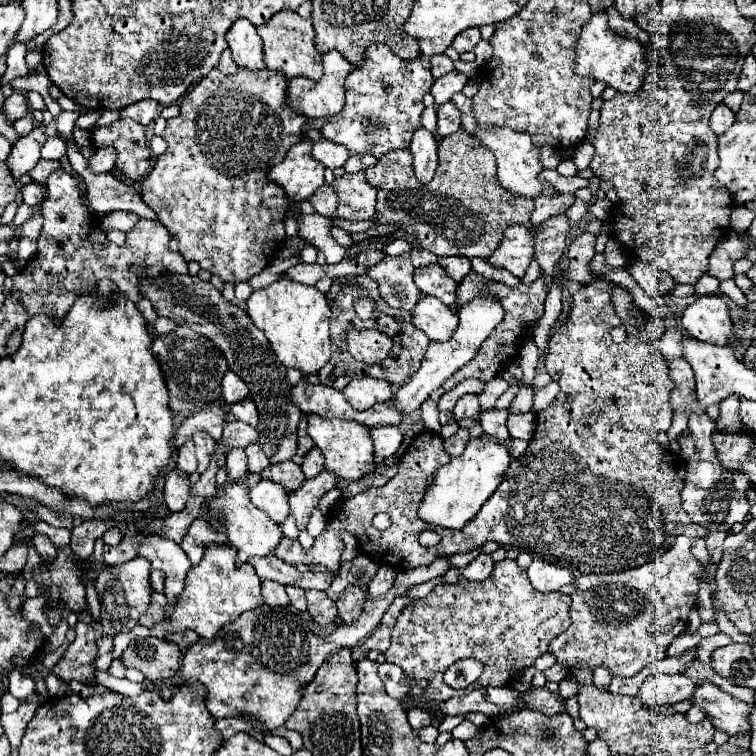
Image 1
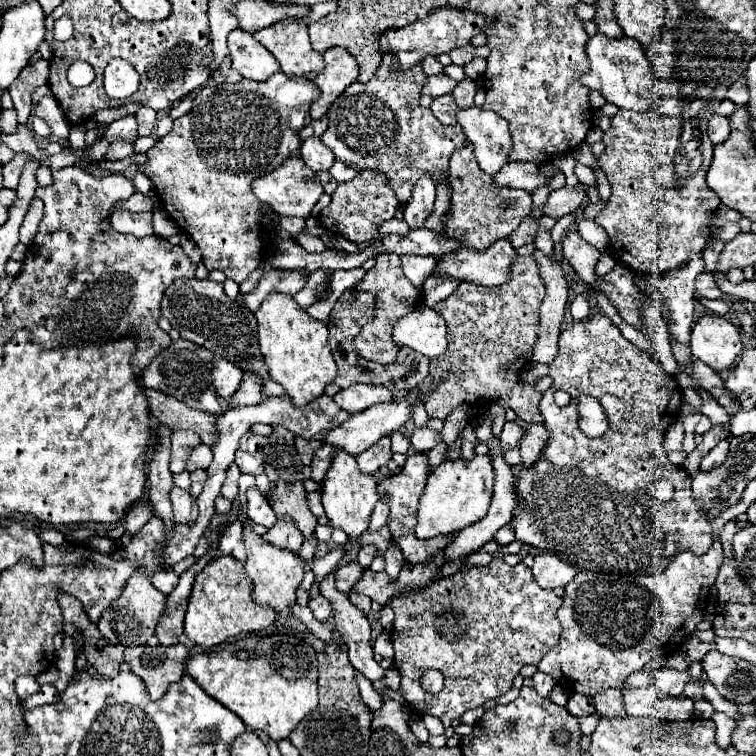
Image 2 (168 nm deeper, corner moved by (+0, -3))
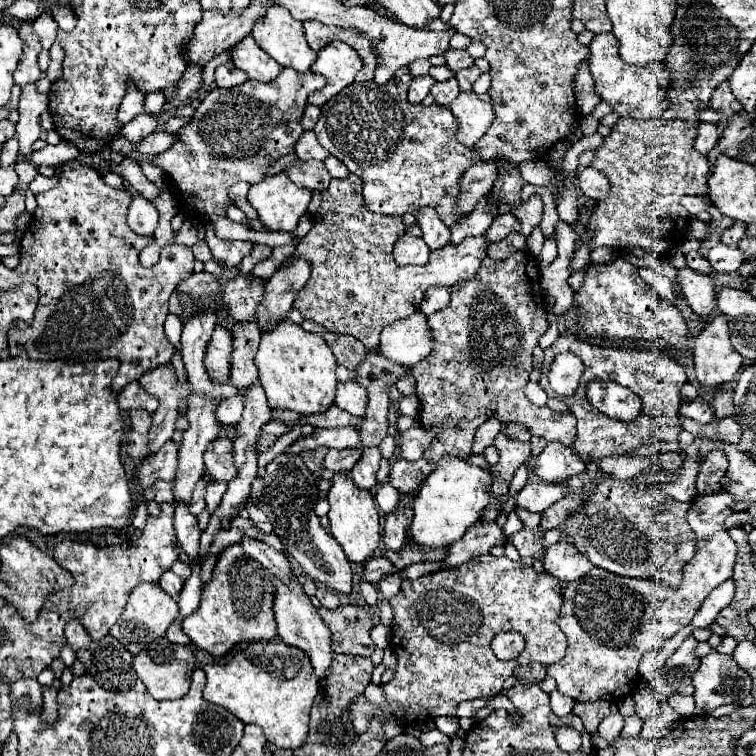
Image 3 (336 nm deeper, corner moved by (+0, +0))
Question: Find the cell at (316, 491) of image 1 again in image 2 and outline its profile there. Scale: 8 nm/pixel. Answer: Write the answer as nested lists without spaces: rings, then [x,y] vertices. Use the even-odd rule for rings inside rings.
[[[291,519],[277,521],[265,535],[261,535],[261,539],[265,543],[275,543],[275,547],[283,547],[285,551],[291,551],[295,555],[299,553],[301,545],[303,545],[303,535],[291,523]]]

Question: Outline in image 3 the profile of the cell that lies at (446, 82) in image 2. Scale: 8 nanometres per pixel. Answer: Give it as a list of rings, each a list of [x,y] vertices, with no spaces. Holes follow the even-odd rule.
[[[427,74],[427,76],[419,76],[419,78],[413,78],[413,80],[411,80],[411,86],[409,86],[409,94],[407,94],[409,102],[419,104],[419,102],[429,94],[429,90],[431,90],[431,86],[433,86],[435,82],[437,82],[437,80],[431,78],[429,74]]]

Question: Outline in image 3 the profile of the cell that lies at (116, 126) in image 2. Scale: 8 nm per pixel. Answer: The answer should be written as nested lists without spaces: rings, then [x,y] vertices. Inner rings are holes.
[[[129,84],[129,90],[127,90],[127,94],[125,94],[125,98],[123,98],[121,106],[119,106],[119,112],[117,112],[117,120],[119,120],[121,126],[125,126],[139,112],[145,112],[143,98],[145,98],[145,94],[139,92],[133,84]]]

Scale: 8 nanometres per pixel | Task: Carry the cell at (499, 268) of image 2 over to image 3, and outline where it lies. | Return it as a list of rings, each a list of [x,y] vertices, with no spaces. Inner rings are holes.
[[[349,174],[343,180],[331,180],[329,188],[321,192],[323,202],[321,202],[317,214],[313,216],[313,228],[295,248],[295,256],[303,256],[303,258],[311,260],[313,270],[311,270],[309,282],[297,294],[293,306],[301,310],[303,318],[315,320],[331,332],[355,336],[367,350],[377,350],[381,330],[387,324],[391,324],[393,320],[407,318],[407,316],[415,314],[423,296],[425,296],[425,290],[431,284],[441,284],[441,286],[451,288],[459,282],[473,280],[477,276],[481,260],[487,258],[489,242],[485,236],[471,236],[457,246],[445,246],[445,248],[435,250],[429,264],[425,264],[425,266],[399,266],[399,264],[395,264],[391,252],[393,252],[393,244],[405,234],[405,224],[403,224],[401,216],[373,214],[365,206],[361,190],[363,190],[363,184],[361,184],[359,176]]]

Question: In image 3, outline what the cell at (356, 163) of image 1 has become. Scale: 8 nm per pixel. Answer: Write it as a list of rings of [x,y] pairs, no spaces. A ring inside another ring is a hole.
[[[329,156],[329,158],[325,160],[325,166],[327,166],[327,170],[329,170],[329,174],[331,174],[333,178],[347,178],[347,176],[349,176],[347,166],[345,166],[339,158],[335,158],[335,156]]]

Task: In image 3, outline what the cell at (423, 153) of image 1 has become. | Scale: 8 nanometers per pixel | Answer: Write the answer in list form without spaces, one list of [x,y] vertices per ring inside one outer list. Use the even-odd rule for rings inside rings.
[[[423,206],[417,212],[417,226],[423,230],[423,240],[431,250],[443,248],[449,240],[449,228],[441,222],[435,208]]]

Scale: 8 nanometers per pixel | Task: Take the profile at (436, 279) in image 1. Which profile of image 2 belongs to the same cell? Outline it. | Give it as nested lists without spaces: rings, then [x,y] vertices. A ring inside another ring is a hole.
[[[401,255],[401,269],[405,277],[413,285],[423,285],[429,273],[435,269],[437,259],[433,257],[417,257],[417,255]]]

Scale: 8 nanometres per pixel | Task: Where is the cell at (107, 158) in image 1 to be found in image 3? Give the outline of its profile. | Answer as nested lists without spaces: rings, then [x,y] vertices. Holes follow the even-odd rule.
[[[153,132],[149,136],[145,136],[143,140],[135,142],[135,150],[141,152],[143,156],[155,156],[155,154],[161,154],[165,152],[171,142],[175,142],[175,134],[167,134],[167,132]]]

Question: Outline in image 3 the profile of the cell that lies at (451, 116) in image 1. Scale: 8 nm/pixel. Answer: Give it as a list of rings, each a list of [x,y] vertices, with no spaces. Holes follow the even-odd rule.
[[[451,78],[451,80],[447,80],[447,82],[437,82],[437,84],[431,88],[431,96],[435,98],[435,104],[437,104],[437,106],[451,108],[451,102],[459,96],[459,86],[455,84],[455,78]]]

